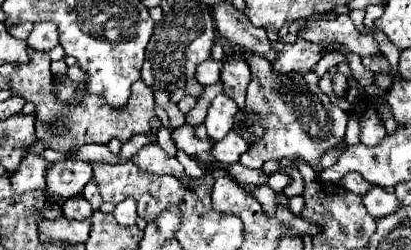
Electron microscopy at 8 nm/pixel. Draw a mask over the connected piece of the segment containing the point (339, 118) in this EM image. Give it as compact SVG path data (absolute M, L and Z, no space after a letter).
M245 50L245 60L251 68L251 84L247 90L247 112L257 112L259 122L265 126L265 136L257 140L243 156L241 164L253 170L261 170L267 160L283 160L287 156L295 156L309 164L315 174L319 174L317 166L323 154L335 146L339 146L345 138L347 128L347 112L339 106L331 104L331 100L319 90L319 86L309 86L303 80L303 74L289 72L279 74L271 70L271 62L263 60L255 52Z

